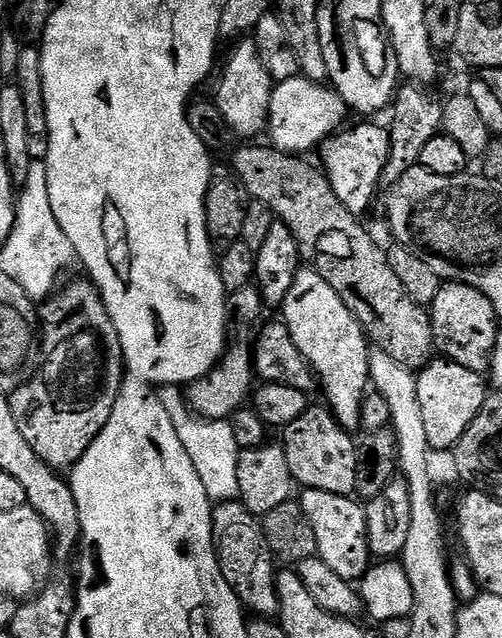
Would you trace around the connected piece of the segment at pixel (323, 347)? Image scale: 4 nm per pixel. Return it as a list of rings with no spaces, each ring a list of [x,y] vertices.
[[[301,268],[286,292],[282,307],[282,321],[288,327],[288,335],[294,340],[300,355],[312,366],[319,389],[328,397],[327,405],[332,416],[349,432],[361,429],[360,417],[363,404],[370,390],[368,356],[370,343],[360,321],[342,304],[342,296],[318,276],[311,268]]]

